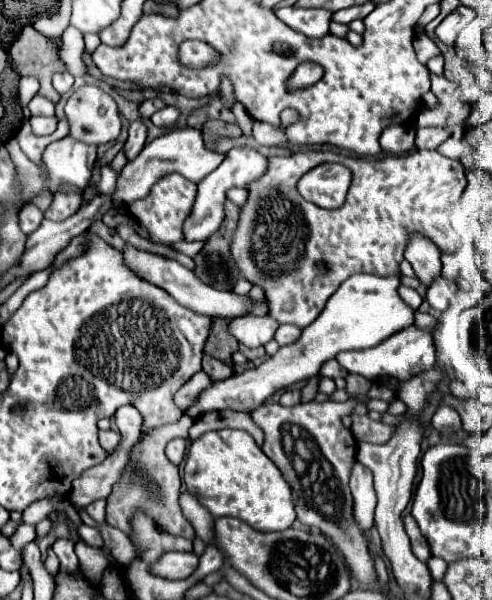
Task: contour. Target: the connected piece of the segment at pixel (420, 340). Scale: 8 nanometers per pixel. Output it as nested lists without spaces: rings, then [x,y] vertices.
[[[409,326],[409,328],[401,330],[399,334],[393,334],[391,338],[387,338],[379,346],[373,346],[367,350],[343,352],[337,356],[337,360],[351,374],[361,374],[363,378],[367,378],[371,382],[375,382],[383,376],[395,376],[399,380],[407,380],[407,378],[413,378],[415,374],[433,370],[433,366],[435,366],[435,344],[433,344],[433,336],[429,332],[425,332],[417,326]]]

